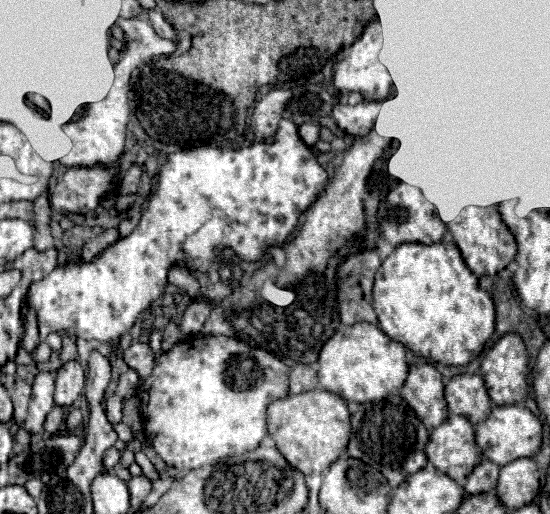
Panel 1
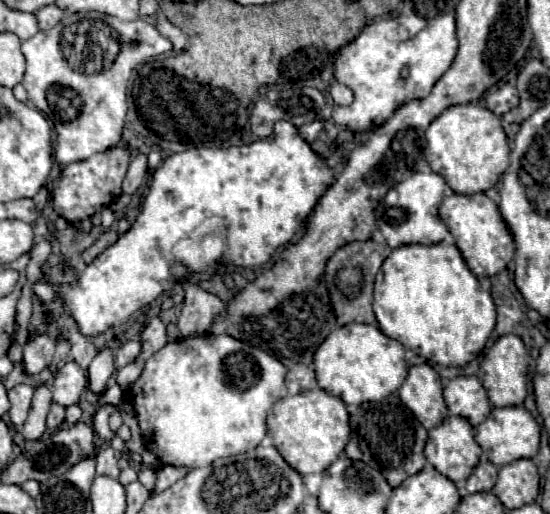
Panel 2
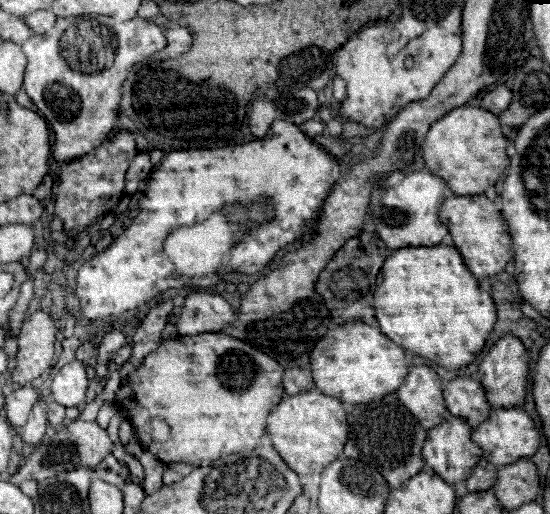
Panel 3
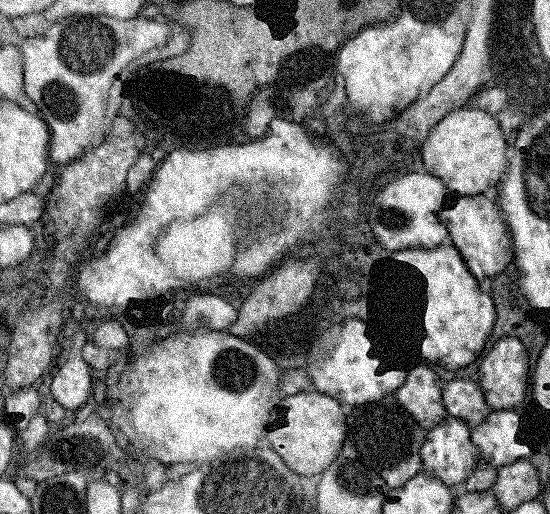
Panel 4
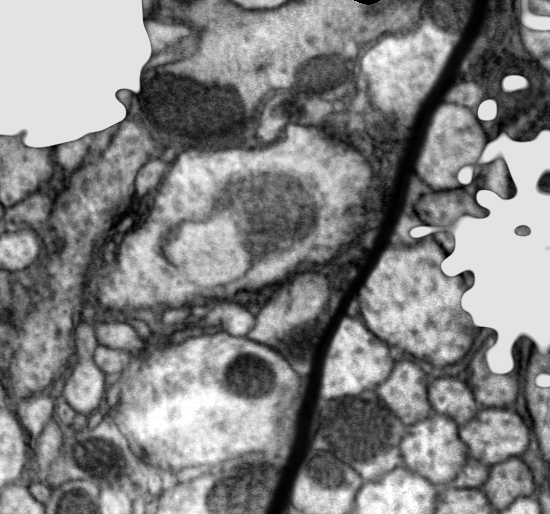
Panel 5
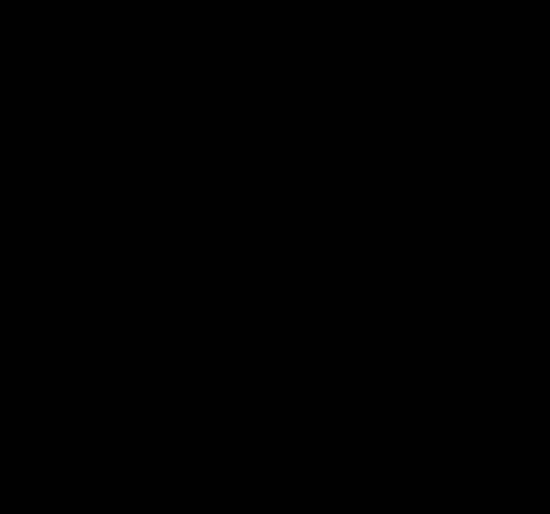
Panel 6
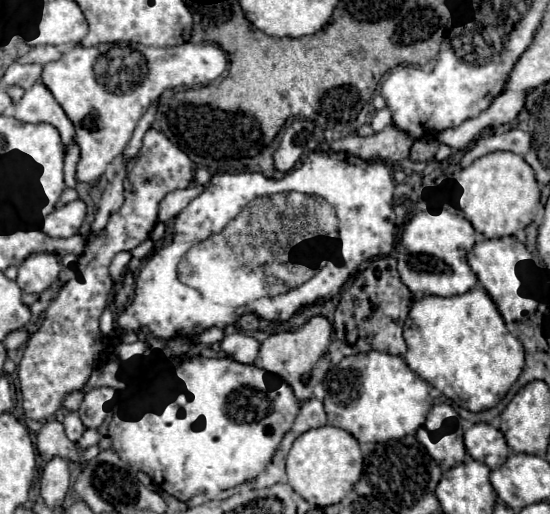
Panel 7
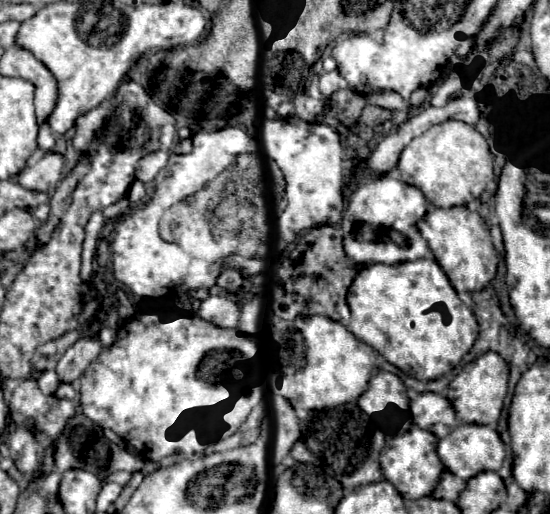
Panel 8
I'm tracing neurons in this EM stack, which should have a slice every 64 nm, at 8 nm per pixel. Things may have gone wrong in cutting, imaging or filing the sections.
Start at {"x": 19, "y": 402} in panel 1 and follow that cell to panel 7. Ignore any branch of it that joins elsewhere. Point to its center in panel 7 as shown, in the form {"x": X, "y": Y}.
{"x": 52, "y": 443}

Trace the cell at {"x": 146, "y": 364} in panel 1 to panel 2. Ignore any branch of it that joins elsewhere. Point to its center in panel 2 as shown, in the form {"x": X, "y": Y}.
{"x": 130, "y": 351}

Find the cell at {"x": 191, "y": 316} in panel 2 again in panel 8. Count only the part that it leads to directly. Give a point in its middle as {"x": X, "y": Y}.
{"x": 223, "y": 313}

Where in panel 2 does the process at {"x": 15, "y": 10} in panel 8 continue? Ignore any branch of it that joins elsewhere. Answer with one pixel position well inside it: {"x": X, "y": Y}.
{"x": 48, "y": 18}

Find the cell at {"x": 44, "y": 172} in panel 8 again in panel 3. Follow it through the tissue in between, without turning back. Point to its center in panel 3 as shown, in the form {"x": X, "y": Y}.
{"x": 26, "y": 209}

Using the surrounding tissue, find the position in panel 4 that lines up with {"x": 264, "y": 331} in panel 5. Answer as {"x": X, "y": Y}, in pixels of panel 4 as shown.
{"x": 246, "y": 325}

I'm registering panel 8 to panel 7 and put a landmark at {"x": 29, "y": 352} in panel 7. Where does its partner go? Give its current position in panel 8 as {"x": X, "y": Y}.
{"x": 6, "y": 306}

